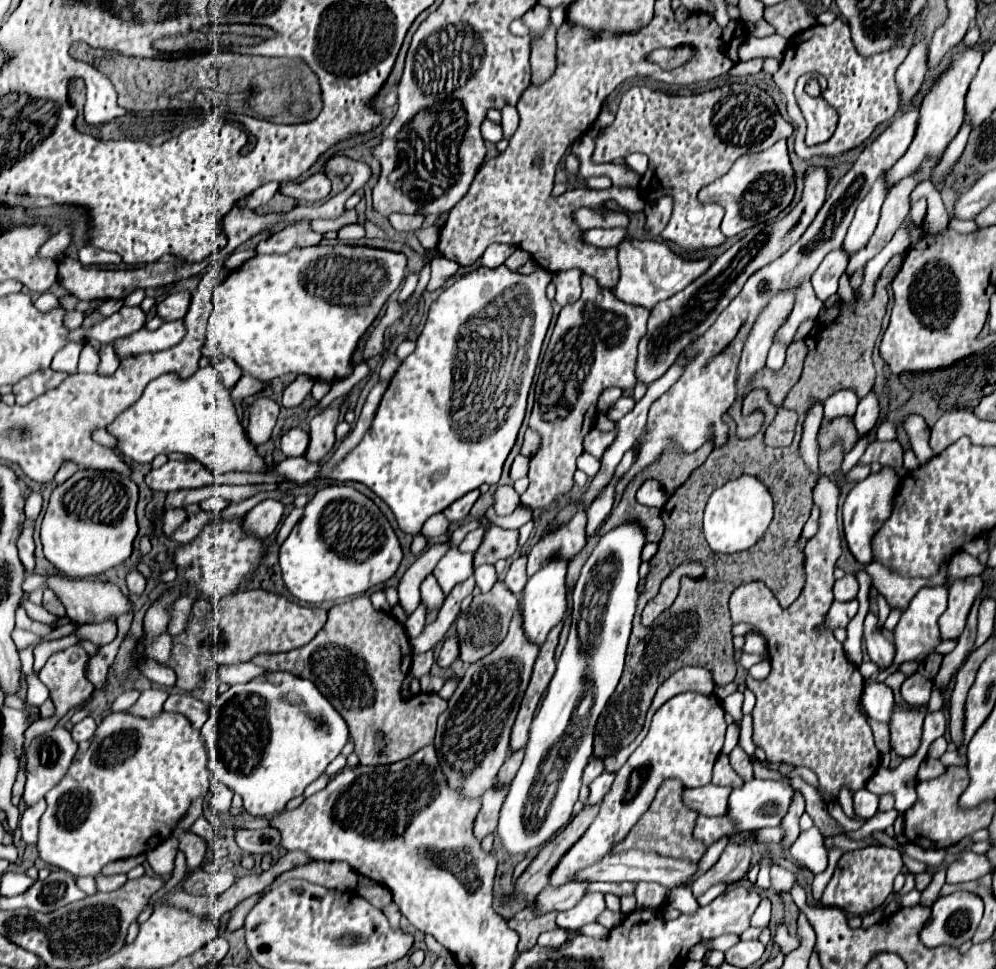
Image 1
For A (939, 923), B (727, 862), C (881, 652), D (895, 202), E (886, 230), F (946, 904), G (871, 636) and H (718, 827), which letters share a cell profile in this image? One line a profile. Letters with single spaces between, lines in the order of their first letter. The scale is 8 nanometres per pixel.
A F
B
C G
D E
H

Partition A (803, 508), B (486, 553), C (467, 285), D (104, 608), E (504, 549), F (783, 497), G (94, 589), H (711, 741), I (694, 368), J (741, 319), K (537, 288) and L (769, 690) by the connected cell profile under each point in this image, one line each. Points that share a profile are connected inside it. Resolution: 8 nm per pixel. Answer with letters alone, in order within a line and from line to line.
A F
B E
C K
D G
H
I J
L

